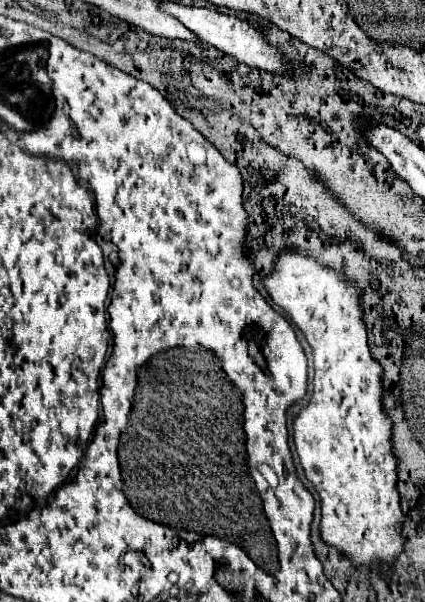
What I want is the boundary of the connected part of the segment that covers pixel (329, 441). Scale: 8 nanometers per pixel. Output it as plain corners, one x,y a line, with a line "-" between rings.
282,254
274,266
274,272
264,280
264,286
268,288
272,300
282,306
292,322
304,332
304,336
308,338
308,344
312,346
314,350
314,368
316,368
316,374
314,374
314,394
312,394
312,400
310,404
296,416
294,420
294,444
296,444
296,450
298,450
298,456
300,456
300,464
304,468
304,474
306,478
314,484
316,492
320,494
320,506
322,506
322,522
320,522
320,530
322,530
322,540
338,550
342,550
356,566
370,566
372,562
390,562
394,560
400,552
403,550
403,538
398,534
400,532
400,526
404,522
404,517
400,507
400,497
396,492
396,458
392,456
392,446
390,446
390,418
382,412
382,386
380,386
380,374
382,374
382,368
380,364
372,358
370,354
370,348
368,348
368,342
366,342
366,328
362,324
362,312
360,312
360,304
358,304
358,294
360,290
348,282
342,274
326,268
326,266
320,266
314,258
302,258
298,254

